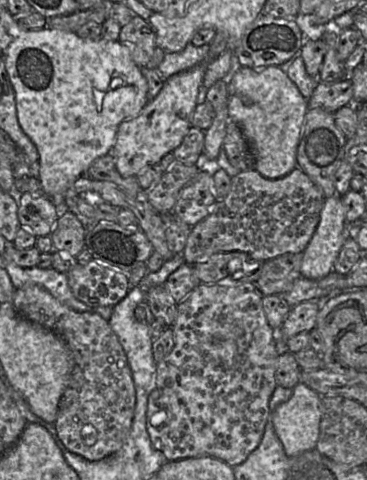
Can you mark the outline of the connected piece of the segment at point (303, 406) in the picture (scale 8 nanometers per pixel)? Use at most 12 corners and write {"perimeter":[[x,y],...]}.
{"perimeter":[[303,382],[270,415],[289,457],[316,447],[322,397]]}

